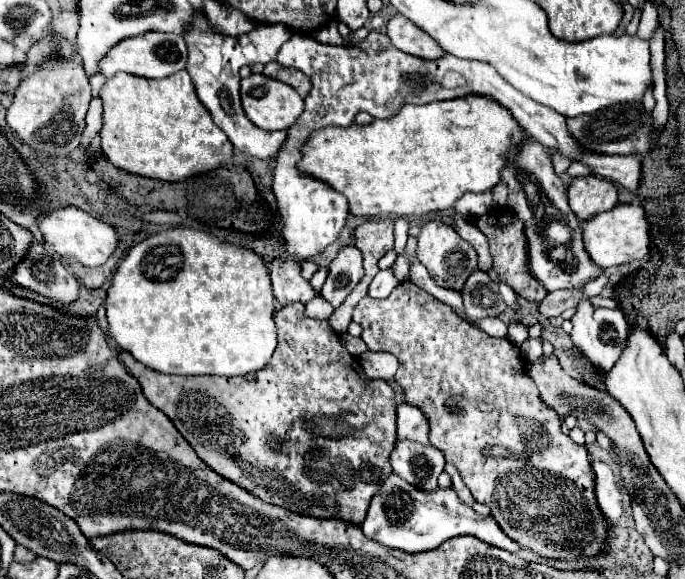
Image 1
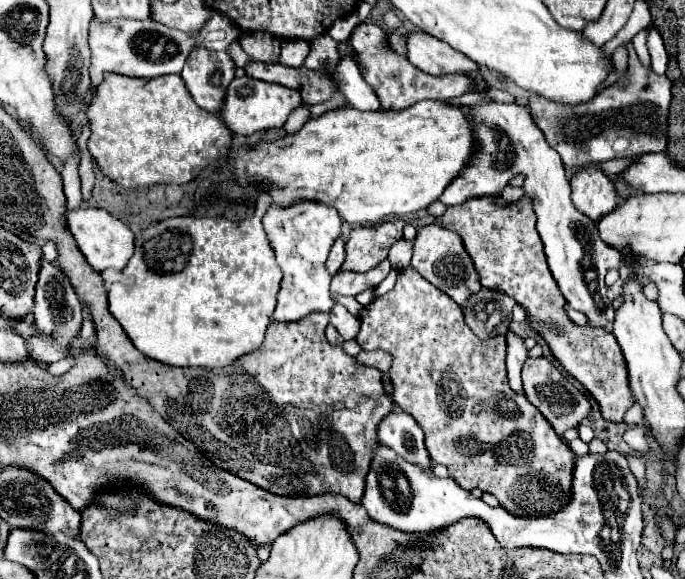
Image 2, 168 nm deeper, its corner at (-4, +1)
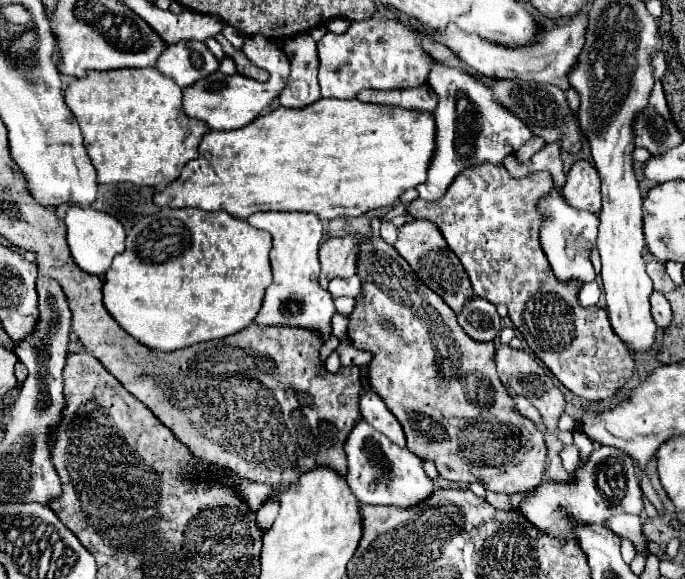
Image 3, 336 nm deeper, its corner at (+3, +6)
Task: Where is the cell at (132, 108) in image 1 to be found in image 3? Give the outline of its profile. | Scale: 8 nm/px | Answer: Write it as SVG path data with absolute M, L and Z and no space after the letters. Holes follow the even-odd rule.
M146 67L146 69L116 69L116 71L88 71L88 75L84 79L76 79L66 89L66 93L64 93L66 105L70 107L70 111L74 113L76 121L78 121L78 125L82 129L84 147L86 147L86 153L88 153L88 157L90 157L96 173L98 173L98 183L122 183L122 181L128 181L128 183L134 183L134 185L148 185L148 187L162 189L162 187L170 185L172 181L176 181L180 177L182 167L190 159L198 157L198 145L200 145L204 133L208 131L208 125L204 125L202 121L184 117L184 107L180 105L180 97L182 97L182 89L172 79L168 79L162 73L158 73L158 69L154 69L154 67Z

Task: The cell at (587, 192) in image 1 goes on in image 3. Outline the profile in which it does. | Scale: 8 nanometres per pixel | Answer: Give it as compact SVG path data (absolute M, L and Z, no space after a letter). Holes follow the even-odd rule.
M586 159L576 161L566 175L562 195L566 203L572 205L574 209L598 213L602 207L602 195L600 195L600 175L596 173L596 167Z

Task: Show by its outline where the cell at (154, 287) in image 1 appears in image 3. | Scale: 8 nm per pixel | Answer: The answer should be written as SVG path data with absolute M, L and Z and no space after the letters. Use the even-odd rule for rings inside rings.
M164 207L154 215L142 217L130 229L126 251L114 257L112 267L104 275L104 307L128 335L162 353L174 353L196 343L228 337L254 323L266 287L272 283L270 249L270 233L258 231L226 211Z

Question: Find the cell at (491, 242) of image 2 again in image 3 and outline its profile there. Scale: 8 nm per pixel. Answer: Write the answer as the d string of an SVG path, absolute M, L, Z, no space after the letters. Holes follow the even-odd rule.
M476 165L472 169L462 171L444 197L436 201L416 199L408 205L408 213L416 219L428 219L438 225L448 247L462 261L472 289L478 297L488 299L492 303L506 303L508 315L516 329L524 335L530 349L544 361L544 365L558 377L558 381L568 387L574 395L600 403L612 401L620 395L620 389L632 379L632 351L620 343L620 337L612 333L608 313L600 307L582 307L578 305L576 283L560 283L556 281L538 241L538 227L542 223L540 213L536 211L536 201L552 187L552 175L548 171L530 173L524 179L512 179L504 167L494 165Z

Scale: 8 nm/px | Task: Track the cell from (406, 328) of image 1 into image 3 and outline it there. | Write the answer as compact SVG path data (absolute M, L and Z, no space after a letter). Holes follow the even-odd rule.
M368 237L360 243L356 273L362 277L362 289L366 295L350 315L348 337L356 349L374 355L370 363L370 385L402 423L408 449L420 459L434 461L440 477L452 483L478 481L484 489L506 495L524 495L536 489L546 471L548 447L542 441L536 423L516 411L512 397L498 381L494 361L496 343L472 341L472 337L460 329L456 313L442 301L442 297L428 289L396 249L380 237Z

